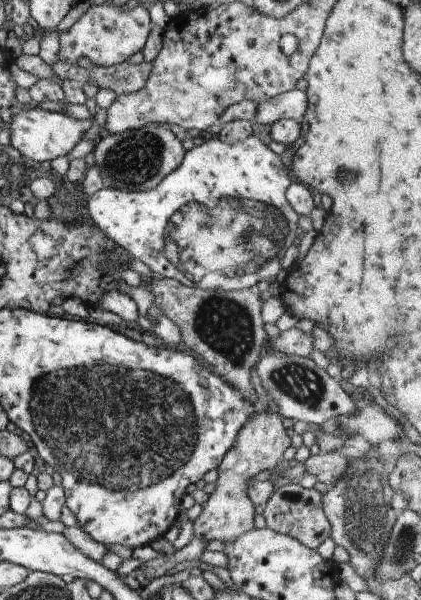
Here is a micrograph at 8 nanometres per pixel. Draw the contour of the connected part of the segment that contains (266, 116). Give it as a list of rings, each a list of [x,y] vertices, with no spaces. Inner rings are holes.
[[[296,88],[278,94],[270,101],[262,102],[256,110],[255,122],[271,125],[280,118],[301,121],[307,110],[307,97],[304,91]]]

